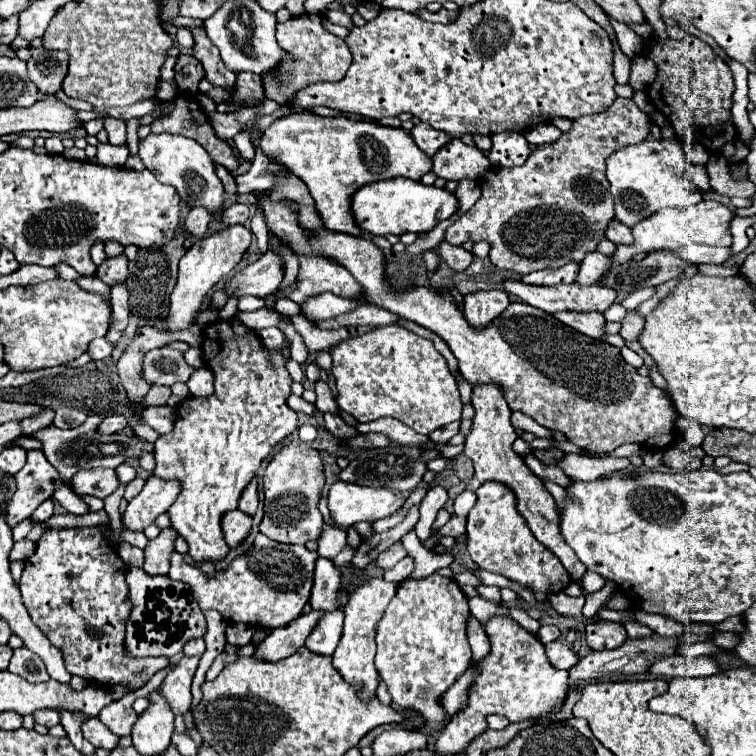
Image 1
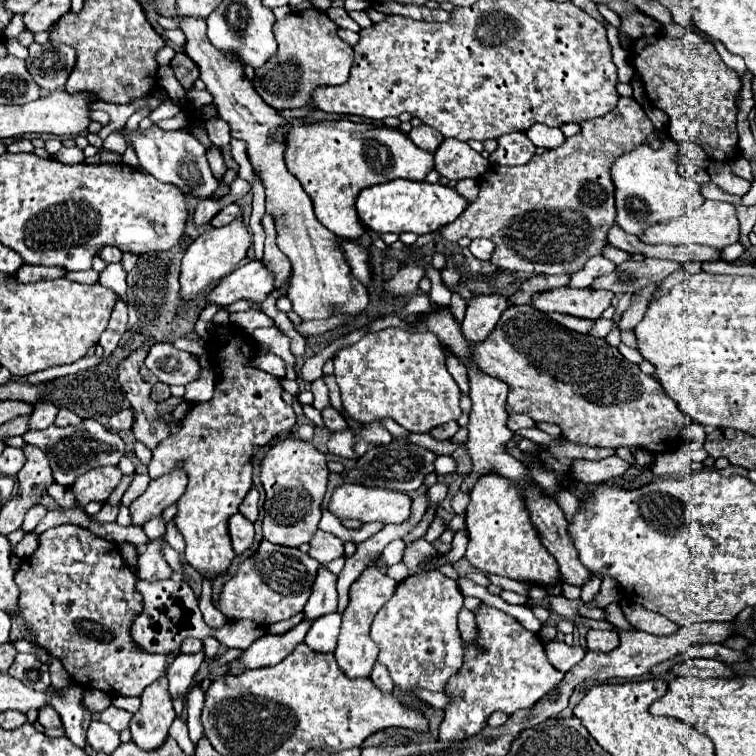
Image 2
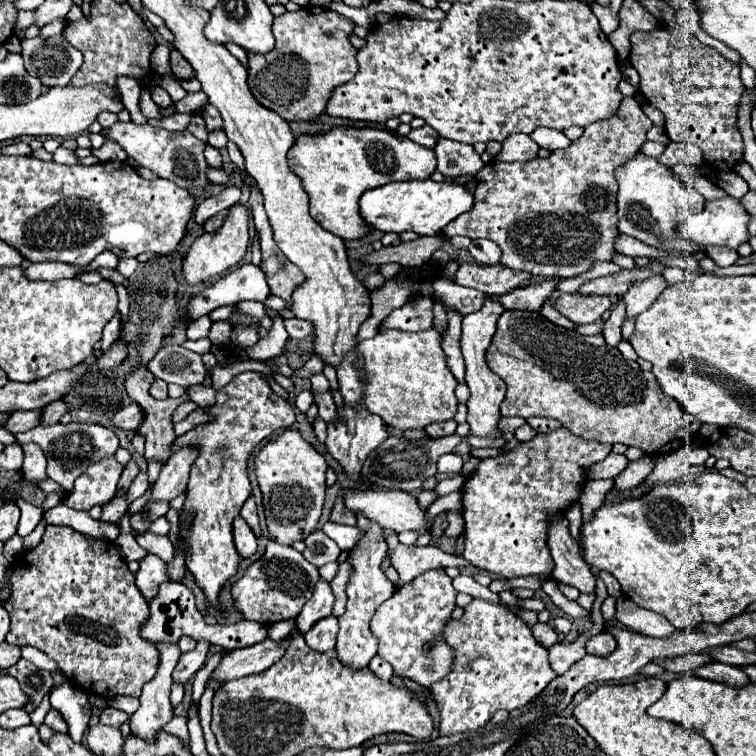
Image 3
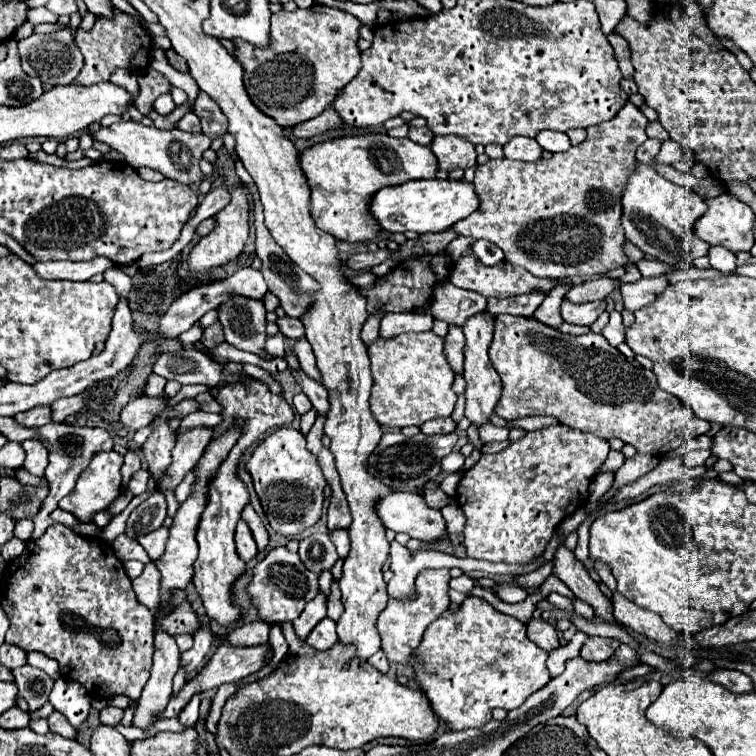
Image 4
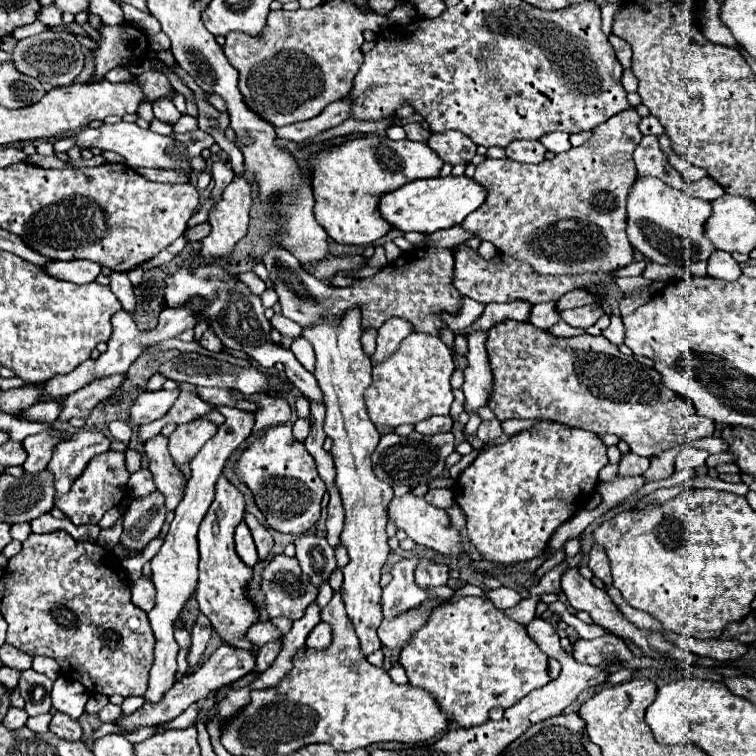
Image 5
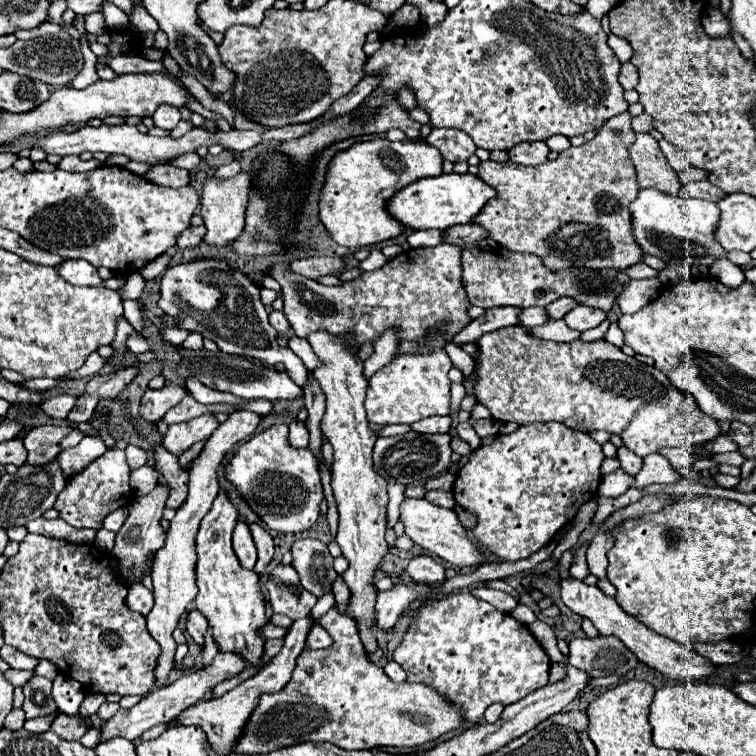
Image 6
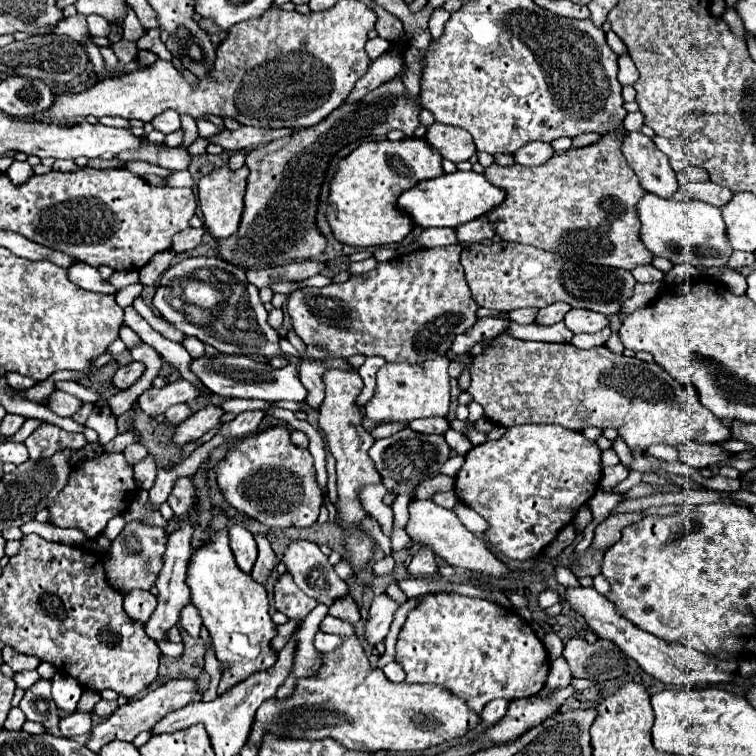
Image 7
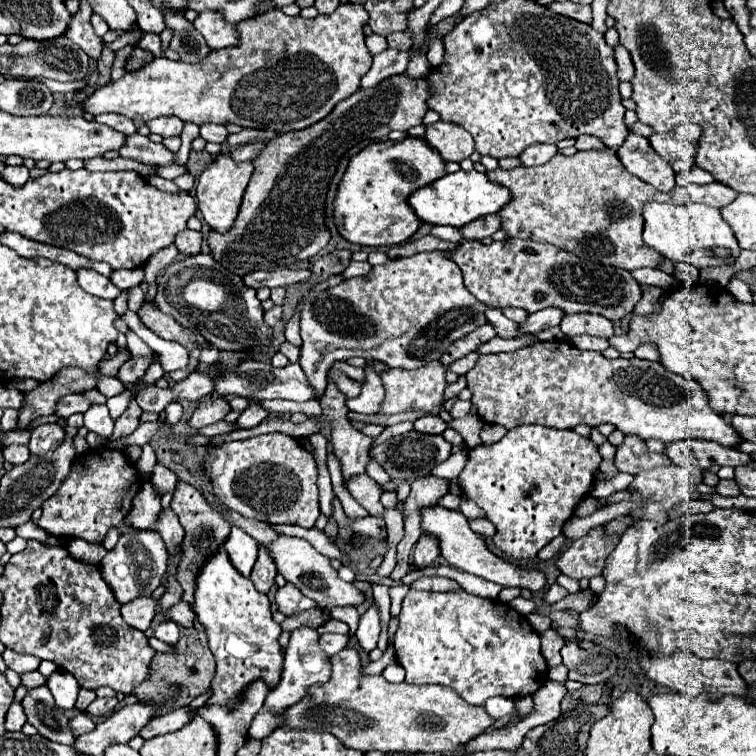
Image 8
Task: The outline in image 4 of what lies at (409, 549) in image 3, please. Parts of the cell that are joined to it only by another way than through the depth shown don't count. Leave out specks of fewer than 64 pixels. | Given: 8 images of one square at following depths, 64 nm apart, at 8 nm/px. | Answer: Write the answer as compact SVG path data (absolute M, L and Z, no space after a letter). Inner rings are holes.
M392 542L390 544L390 570L394 572L394 578L388 582L388 594L390 598L412 598L414 594L414 580L418 576L420 570L424 568L460 568L462 572L476 572L476 570L484 570L484 572L490 572L490 574L528 574L536 568L536 564L532 566L504 566L504 564L490 564L490 562L480 562L480 560L472 560L472 558L458 558L458 556L450 556L450 554L444 554L444 552L438 552L438 550L420 550L420 552L410 552L406 546L400 546L398 542Z

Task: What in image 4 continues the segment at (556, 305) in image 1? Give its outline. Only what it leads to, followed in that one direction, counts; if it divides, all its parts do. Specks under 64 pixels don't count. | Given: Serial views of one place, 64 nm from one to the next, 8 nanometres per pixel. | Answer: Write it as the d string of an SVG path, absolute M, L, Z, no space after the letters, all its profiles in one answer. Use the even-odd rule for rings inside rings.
M564 300L560 308L562 308L564 320L568 324L590 326L606 310L606 302L604 300L596 300L596 302L590 302L590 304L572 304L570 300Z

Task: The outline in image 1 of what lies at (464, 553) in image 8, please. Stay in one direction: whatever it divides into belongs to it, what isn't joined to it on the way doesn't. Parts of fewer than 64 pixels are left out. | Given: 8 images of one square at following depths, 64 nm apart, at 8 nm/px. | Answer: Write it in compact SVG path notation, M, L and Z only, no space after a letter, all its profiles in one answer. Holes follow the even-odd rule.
M334 482L328 490L328 508L334 526L352 526L356 522L376 522L400 510L404 496L386 488Z

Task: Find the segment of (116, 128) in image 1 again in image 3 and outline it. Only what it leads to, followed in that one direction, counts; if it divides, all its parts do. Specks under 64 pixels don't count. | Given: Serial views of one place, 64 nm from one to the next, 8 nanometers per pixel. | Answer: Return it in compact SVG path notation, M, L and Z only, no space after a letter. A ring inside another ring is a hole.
M107 139L104 146L99 149L92 149L92 154L100 159L101 162L127 160L126 152L117 143Z

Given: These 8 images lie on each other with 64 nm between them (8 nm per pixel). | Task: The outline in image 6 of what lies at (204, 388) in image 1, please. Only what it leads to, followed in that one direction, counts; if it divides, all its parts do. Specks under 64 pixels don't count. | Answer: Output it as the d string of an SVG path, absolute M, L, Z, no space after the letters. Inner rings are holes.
M236 410L236 412L228 414L228 420L224 424L220 424L218 430L206 440L202 452L194 458L194 462L190 466L188 496L186 496L184 504L176 510L176 516L170 522L164 546L154 556L154 562L152 562L154 608L146 616L148 630L150 630L152 638L160 644L160 660L154 668L154 676L156 676L154 688L164 688L168 684L168 674L174 670L174 654L176 654L176 642L172 638L172 632L176 630L182 612L192 604L192 600L196 598L196 592L198 592L196 572L194 572L196 570L196 558L198 558L196 556L196 532L198 532L202 518L206 516L206 512L210 510L210 506L218 494L218 468L220 468L220 464L222 464L222 460L230 448L248 440L254 434L258 422L260 422L258 414Z

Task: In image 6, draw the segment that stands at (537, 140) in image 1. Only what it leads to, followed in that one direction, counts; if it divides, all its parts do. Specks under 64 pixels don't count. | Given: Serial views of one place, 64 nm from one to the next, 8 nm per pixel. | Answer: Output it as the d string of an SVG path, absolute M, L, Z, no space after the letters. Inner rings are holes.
M552 136L546 140L546 146L552 150L552 152L562 152L566 148L570 148L570 140L566 136Z

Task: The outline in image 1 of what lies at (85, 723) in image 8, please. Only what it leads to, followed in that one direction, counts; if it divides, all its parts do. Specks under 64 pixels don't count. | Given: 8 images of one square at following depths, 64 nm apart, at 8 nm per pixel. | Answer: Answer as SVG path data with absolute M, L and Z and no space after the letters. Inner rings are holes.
M36 710L34 720L36 720L36 724L52 728L52 726L56 726L60 722L60 714L56 710Z

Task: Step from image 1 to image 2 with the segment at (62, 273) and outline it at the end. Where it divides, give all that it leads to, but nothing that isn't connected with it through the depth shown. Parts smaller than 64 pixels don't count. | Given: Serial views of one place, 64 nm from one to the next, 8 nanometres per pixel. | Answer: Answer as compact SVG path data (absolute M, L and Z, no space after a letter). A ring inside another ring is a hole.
M86 270L86 272L66 272L68 280L76 282L86 282L86 284L96 284L98 282L98 272L96 270Z

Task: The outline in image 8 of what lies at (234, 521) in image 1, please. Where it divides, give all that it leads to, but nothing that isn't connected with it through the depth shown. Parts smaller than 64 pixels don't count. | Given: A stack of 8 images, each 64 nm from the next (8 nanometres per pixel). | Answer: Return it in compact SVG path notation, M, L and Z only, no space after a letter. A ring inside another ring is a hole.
M232 526L232 532L224 546L228 550L228 556L230 556L230 562L234 564L234 568L242 576L250 576L252 566L258 556L258 542L252 536L248 536L244 530Z

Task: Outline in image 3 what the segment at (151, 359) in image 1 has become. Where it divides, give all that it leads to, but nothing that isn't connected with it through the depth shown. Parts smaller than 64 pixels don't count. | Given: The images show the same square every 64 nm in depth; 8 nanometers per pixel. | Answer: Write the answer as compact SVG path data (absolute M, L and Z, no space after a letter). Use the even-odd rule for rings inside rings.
M182 346L160 348L156 356L148 362L148 370L160 380L184 388L192 384L202 384L206 380L206 368L200 354L194 354Z

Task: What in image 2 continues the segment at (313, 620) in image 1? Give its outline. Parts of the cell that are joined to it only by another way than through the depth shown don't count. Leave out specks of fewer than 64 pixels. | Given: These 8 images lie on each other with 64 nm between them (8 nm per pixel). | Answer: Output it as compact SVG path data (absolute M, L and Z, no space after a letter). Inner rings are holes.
M302 620L298 626L284 634L264 634L250 648L246 648L238 660L230 664L230 672L240 672L244 668L264 668L282 662L300 642L304 642L310 624L312 620Z

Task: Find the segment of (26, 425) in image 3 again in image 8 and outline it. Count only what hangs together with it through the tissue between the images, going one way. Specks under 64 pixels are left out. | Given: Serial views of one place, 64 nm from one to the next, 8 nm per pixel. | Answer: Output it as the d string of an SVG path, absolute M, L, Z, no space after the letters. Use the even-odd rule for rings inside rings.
M68 394L60 400L60 404L56 404L56 416L68 418L76 412L86 412L88 408L90 408L90 402L82 394Z

